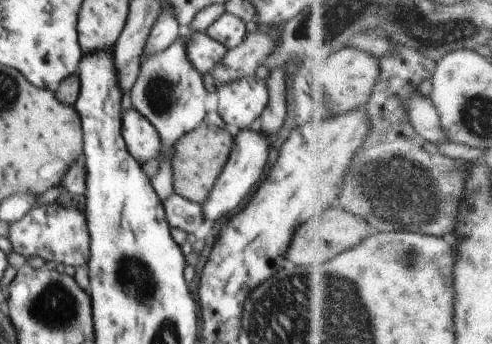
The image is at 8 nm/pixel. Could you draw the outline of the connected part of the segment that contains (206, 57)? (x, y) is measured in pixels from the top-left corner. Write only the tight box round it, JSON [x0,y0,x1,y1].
[186,33,227,75]

